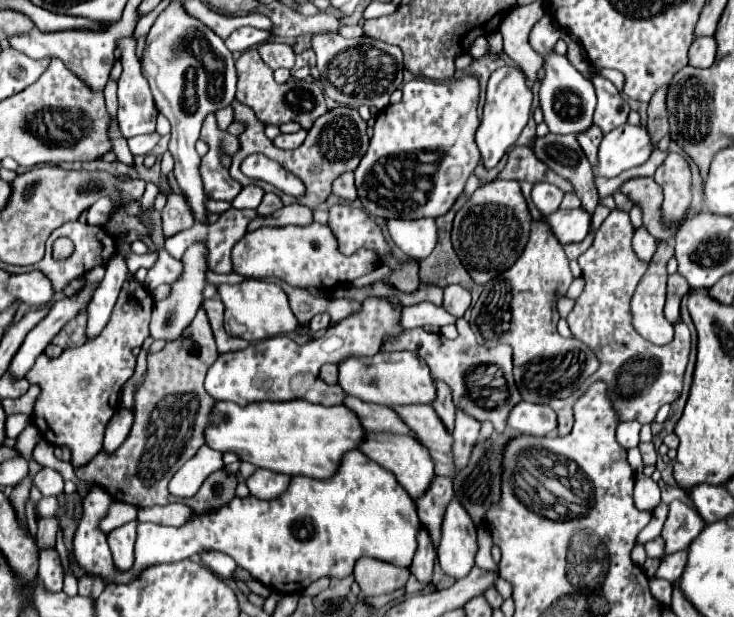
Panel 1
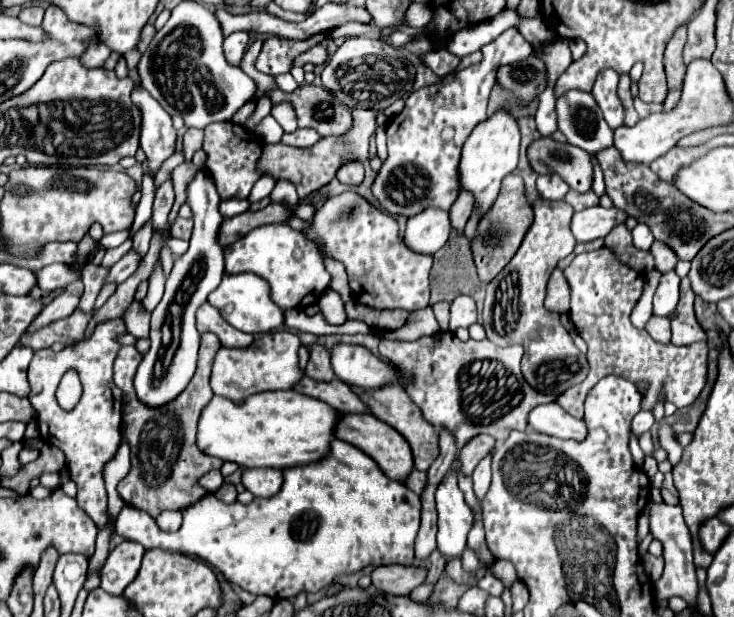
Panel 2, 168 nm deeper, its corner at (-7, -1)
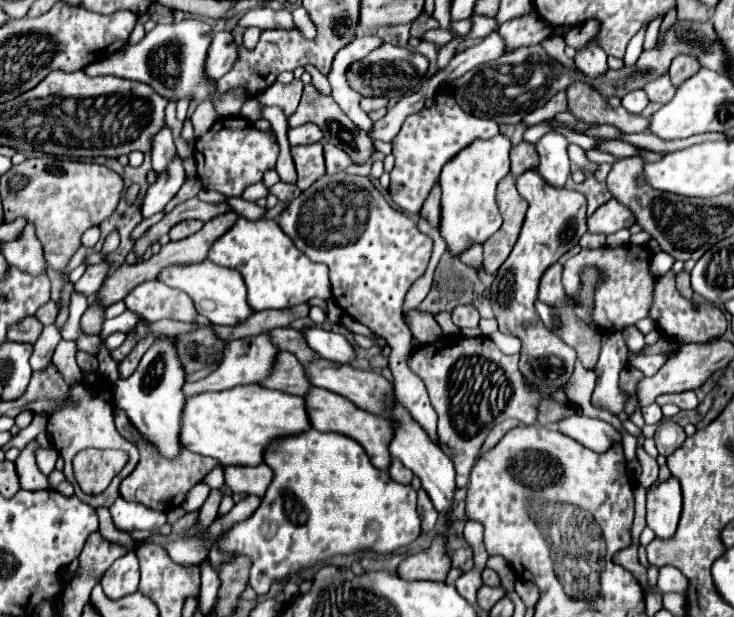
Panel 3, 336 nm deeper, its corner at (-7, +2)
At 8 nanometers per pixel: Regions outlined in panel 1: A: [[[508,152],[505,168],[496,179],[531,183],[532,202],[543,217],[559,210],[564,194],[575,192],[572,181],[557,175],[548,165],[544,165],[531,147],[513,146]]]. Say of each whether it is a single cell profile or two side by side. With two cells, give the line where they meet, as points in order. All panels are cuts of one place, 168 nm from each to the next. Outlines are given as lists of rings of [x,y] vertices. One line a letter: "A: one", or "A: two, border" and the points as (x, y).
A: two, border (533, 185), (537, 182), (548, 182), (554, 184), (563, 194)

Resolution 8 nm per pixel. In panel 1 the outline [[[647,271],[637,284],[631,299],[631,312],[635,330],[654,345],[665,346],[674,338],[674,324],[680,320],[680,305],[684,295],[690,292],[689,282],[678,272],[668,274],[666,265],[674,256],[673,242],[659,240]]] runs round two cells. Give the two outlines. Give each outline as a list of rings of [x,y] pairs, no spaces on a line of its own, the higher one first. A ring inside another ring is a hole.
[[[659,240],[656,248],[657,250],[649,262],[647,271],[643,274],[639,284],[637,284],[630,305],[635,330],[654,345],[665,346],[674,338],[674,324],[671,324],[671,322],[666,319],[664,313],[668,282],[666,265],[669,258],[674,256],[674,244],[673,242]]]
[[[678,272],[668,274],[667,282],[667,295],[664,306],[664,313],[666,319],[671,324],[675,324],[680,320],[680,305],[684,295],[690,292],[689,282],[685,277],[681,276]]]

